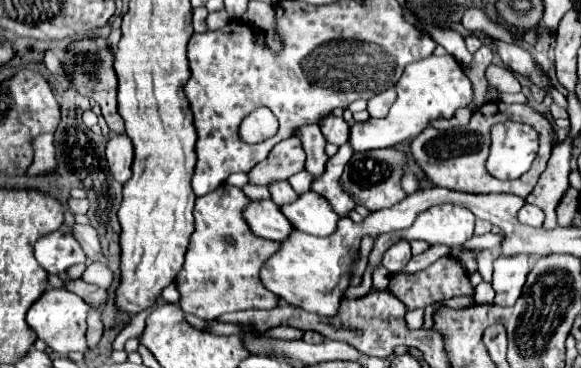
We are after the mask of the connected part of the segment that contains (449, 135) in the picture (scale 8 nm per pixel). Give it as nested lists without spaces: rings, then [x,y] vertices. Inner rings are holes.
[[[487,102],[483,106],[479,106],[469,124],[467,126],[457,126],[457,128],[449,128],[449,130],[437,130],[433,126],[427,126],[413,142],[411,142],[411,154],[417,160],[417,164],[425,170],[425,174],[429,176],[429,180],[433,180],[433,184],[449,188],[449,190],[461,190],[461,192],[471,192],[471,194],[489,194],[489,192],[509,192],[509,194],[517,194],[517,196],[529,196],[531,190],[535,188],[541,172],[545,170],[545,164],[551,156],[551,148],[553,148],[553,126],[551,122],[539,114],[537,110],[533,110],[527,104],[503,104],[503,102]],[[505,120],[517,120],[517,122],[527,122],[531,124],[537,132],[539,132],[539,154],[533,162],[533,166],[529,168],[529,172],[525,172],[523,176],[519,176],[517,180],[507,180],[501,182],[497,178],[493,178],[489,172],[485,172],[485,154],[489,152],[489,132],[491,126],[495,126],[497,122],[505,122]]]

